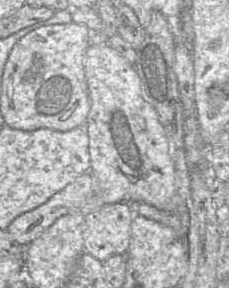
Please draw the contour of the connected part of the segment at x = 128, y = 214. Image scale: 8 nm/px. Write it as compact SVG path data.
M116 203L100 207L88 214L84 224L84 251L101 262L115 254L126 253L131 238L131 223L136 215L129 203Z

